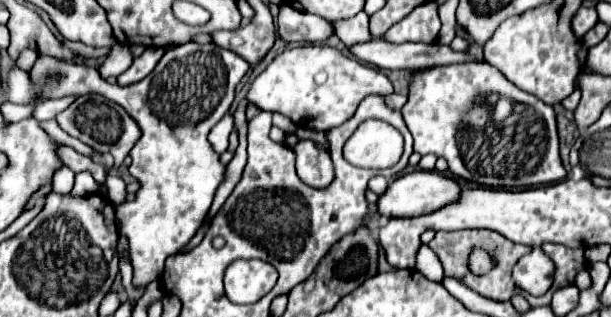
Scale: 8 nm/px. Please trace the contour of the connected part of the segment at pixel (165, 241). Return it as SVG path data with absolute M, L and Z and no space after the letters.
M190 42L184 46L174 46L174 48L164 50L164 56L156 64L156 68L144 80L130 86L108 84L98 74L98 70L94 66L88 66L86 62L66 62L66 60L58 60L46 54L38 54L34 66L28 70L32 84L38 88L40 100L100 94L120 104L136 120L136 124L142 130L140 140L130 150L132 164L128 168L130 174L140 182L140 190L136 194L136 200L120 204L118 214L116 214L116 220L120 224L118 226L120 234L128 238L130 258L132 258L132 268L134 268L134 286L146 286L152 280L158 280L164 270L164 260L170 254L180 252L192 240L204 216L208 214L214 192L224 180L224 170L226 170L226 166L220 162L220 156L212 150L208 142L208 132L230 110L236 84L242 80L248 68L250 64L230 50L216 48L216 44Z

